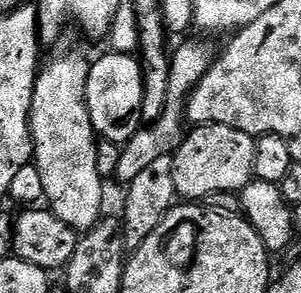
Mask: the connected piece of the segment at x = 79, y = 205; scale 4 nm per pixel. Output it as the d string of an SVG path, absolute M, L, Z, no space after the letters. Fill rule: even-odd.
M68 50L53 62L45 61L36 75L30 108L34 165L40 173L47 209L77 232L85 232L99 222L104 213L104 182L96 167L98 135L92 128L87 106L89 59Z

